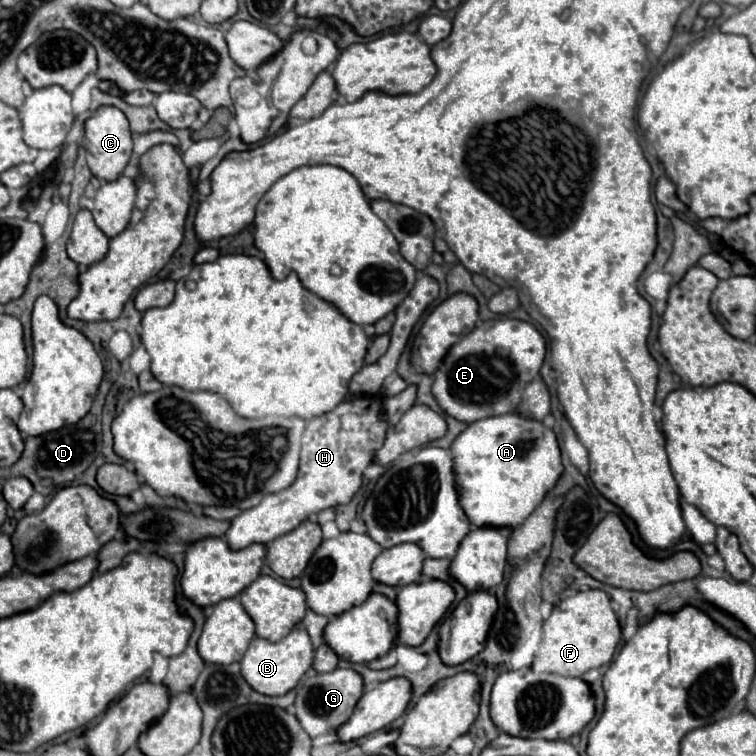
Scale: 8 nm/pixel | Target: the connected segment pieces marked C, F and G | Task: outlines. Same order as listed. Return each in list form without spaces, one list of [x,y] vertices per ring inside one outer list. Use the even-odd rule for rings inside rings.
[[[101,106],[97,114],[85,122],[85,136],[89,140],[87,166],[93,172],[93,176],[99,180],[107,180],[107,182],[117,180],[123,174],[133,154],[133,134],[129,130],[129,122],[125,114],[113,106]]]
[[[587,590],[587,592],[577,592],[577,594],[571,594],[571,596],[563,598],[563,600],[561,600],[561,602],[553,608],[551,616],[543,622],[541,648],[539,648],[539,652],[537,652],[537,656],[535,656],[535,662],[533,662],[530,667],[523,668],[533,668],[535,672],[557,672],[557,674],[563,674],[563,676],[583,676],[583,674],[585,674],[587,670],[591,670],[591,668],[599,668],[599,666],[603,666],[603,664],[609,664],[609,662],[611,662],[611,658],[613,658],[613,654],[615,654],[615,648],[617,648],[619,640],[621,640],[621,622],[619,622],[617,614],[615,614],[615,610],[613,610],[613,606],[611,606],[611,598],[609,598],[603,590]]]
[[[337,668],[327,674],[303,678],[297,686],[297,698],[295,698],[297,718],[303,726],[303,730],[311,738],[323,736],[323,734],[337,734],[337,728],[349,720],[349,716],[353,714],[363,692],[365,692],[363,676],[351,668]]]

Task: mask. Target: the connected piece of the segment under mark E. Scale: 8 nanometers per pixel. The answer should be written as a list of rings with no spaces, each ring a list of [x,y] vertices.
[[[515,318],[481,322],[443,358],[435,372],[433,396],[445,414],[467,424],[515,412],[525,386],[539,376],[545,354],[545,336],[533,324]]]

